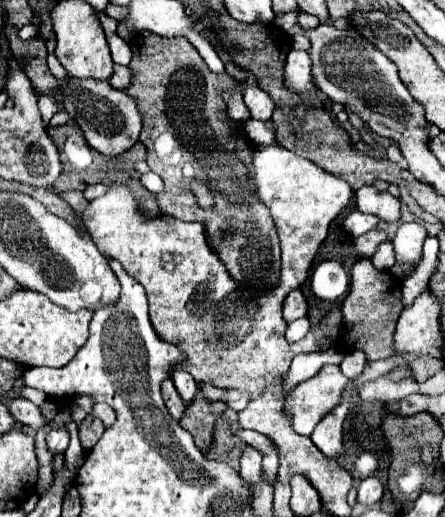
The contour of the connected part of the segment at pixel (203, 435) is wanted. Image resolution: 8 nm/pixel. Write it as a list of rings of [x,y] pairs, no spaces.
[[[199,388],[193,402],[187,406],[187,410],[183,412],[179,424],[193,436],[195,444],[199,448],[209,446],[211,436],[213,436],[213,424],[217,420],[217,416],[221,412],[227,410],[225,402],[209,402],[203,394],[203,390]]]

